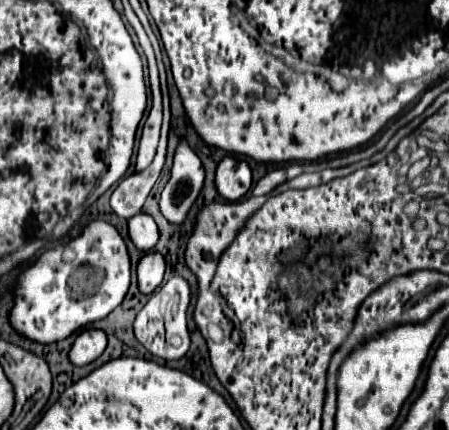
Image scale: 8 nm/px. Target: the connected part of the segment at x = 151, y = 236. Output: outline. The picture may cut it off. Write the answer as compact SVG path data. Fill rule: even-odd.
M143 212L133 216L129 220L129 238L137 250L141 250L141 252L153 250L159 240L159 230L157 230L155 220Z

